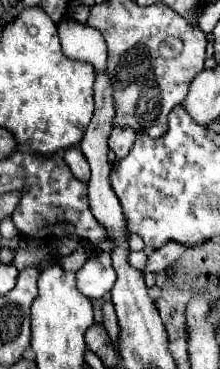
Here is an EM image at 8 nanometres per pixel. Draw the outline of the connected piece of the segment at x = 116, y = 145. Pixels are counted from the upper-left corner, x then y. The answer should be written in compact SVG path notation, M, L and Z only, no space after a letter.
M114 127L110 137L108 137L108 147L118 155L118 157L126 157L132 143L136 139L136 133L134 129L120 129L120 127Z

